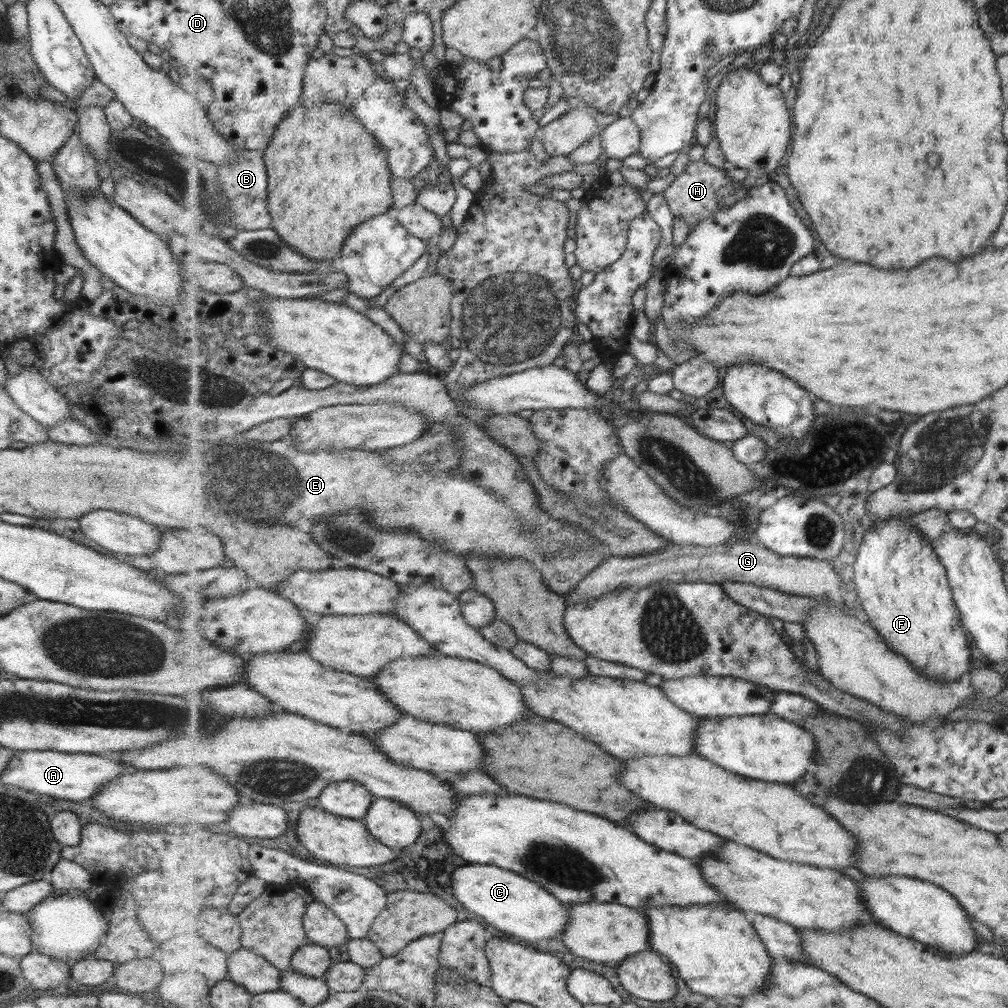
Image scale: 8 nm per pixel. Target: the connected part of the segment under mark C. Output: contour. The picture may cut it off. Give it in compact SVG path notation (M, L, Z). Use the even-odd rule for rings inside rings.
M479 864L457 868L453 874L452 894L469 912L485 918L487 924L493 924L507 934L541 944L559 946L562 934L570 923L570 903L559 900L531 879L499 866Z

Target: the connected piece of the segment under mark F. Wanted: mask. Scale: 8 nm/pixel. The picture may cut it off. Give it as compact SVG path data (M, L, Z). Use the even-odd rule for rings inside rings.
M909 514L909 517L889 517L885 522L877 522L875 527L871 531L865 533L866 537L863 541L863 546L859 555L857 555L857 561L855 566L855 593L860 601L860 608L866 613L868 617L869 624L874 627L875 630L879 632L885 639L885 642L894 650L897 654L908 658L911 664L917 670L920 670L921 674L925 676L930 676L935 680L940 680L941 682L949 682L950 680L962 680L966 674L971 671L971 650L969 650L969 644L967 644L967 634L965 634L966 628L963 628L961 624L962 614L959 612L958 606L955 604L954 591L950 587L950 579L948 578L947 568L943 563L937 553L935 553L934 547L931 546L929 541L925 540L923 533L911 525L911 518L916 514Z

